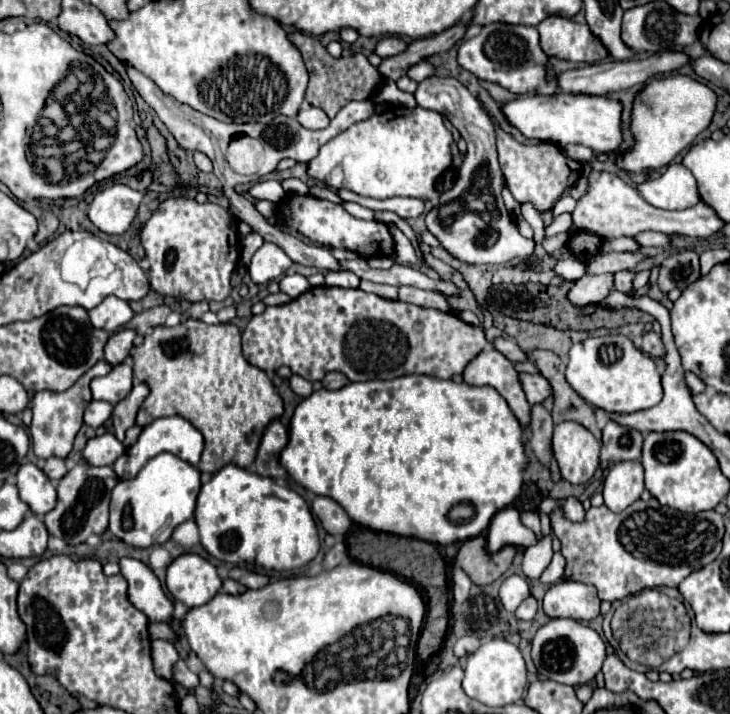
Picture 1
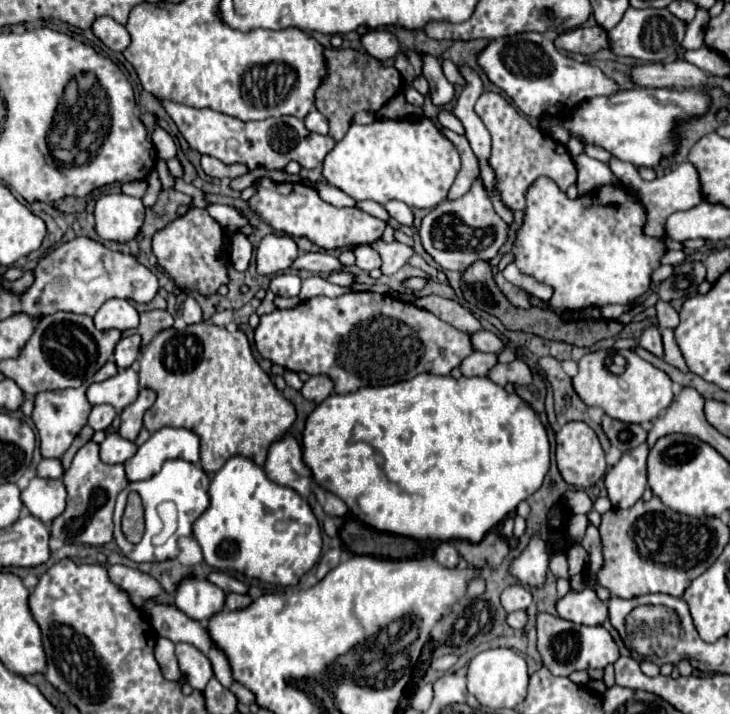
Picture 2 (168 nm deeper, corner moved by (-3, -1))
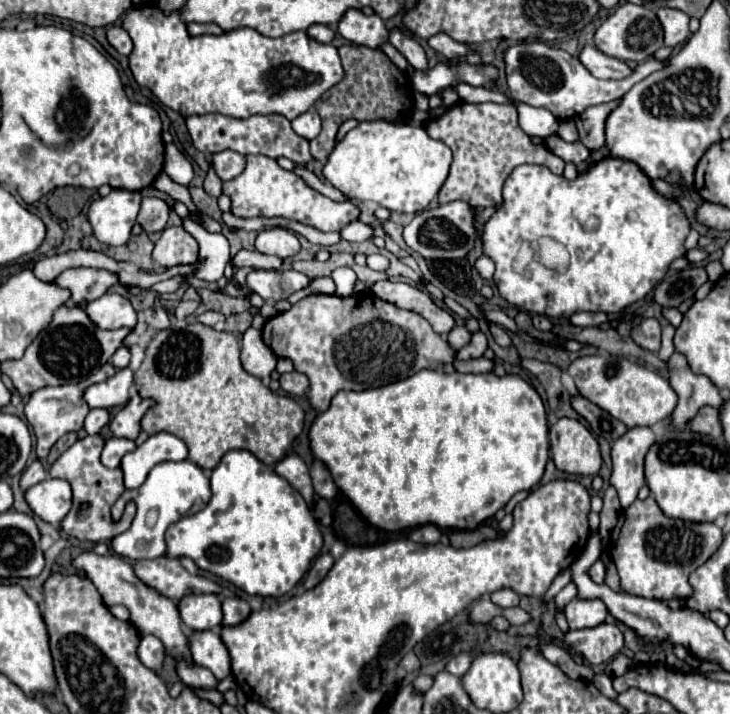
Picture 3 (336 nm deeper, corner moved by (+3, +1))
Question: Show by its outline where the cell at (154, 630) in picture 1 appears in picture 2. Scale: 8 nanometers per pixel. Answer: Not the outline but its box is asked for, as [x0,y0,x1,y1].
[176,643,214,691]

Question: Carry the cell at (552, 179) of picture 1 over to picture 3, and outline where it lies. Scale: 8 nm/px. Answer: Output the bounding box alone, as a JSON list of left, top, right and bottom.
[426,103,564,207]

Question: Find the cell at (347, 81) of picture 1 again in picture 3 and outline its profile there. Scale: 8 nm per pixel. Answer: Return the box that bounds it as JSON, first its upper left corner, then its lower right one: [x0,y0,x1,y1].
[310,45,412,161]

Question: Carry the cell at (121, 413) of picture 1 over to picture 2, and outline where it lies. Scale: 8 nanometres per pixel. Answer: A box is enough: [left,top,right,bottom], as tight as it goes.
[118,389,156,441]

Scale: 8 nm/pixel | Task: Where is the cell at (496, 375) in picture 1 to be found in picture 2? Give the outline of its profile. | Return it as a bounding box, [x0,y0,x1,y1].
[462,351,498,377]

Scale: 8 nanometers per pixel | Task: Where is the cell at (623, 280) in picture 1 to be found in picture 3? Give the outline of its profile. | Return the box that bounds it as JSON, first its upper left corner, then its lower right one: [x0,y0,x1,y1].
[482,157,690,317]

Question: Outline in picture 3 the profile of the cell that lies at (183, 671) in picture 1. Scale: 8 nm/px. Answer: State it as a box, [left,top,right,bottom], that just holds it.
[138,635,166,673]

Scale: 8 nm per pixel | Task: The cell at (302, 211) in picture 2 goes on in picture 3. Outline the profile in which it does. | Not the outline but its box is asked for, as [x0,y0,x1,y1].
[224,155,360,233]

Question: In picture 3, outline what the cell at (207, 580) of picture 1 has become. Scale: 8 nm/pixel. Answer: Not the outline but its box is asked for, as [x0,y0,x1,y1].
[178,593,222,631]

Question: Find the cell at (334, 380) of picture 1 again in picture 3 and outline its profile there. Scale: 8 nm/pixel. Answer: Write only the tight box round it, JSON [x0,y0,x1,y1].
[280,371,308,397]

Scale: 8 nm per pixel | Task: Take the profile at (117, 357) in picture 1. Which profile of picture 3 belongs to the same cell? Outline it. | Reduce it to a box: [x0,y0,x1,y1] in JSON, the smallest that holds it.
[112,347,130,369]

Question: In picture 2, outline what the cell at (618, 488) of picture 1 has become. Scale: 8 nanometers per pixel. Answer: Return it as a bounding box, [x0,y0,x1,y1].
[606,443,648,509]

